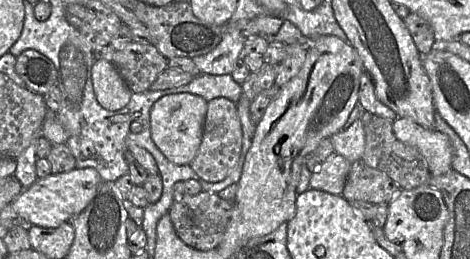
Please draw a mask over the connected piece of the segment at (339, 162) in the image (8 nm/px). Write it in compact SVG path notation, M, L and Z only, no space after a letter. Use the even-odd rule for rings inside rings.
M333 152L322 163L320 171L312 173L309 182L310 189L342 195L351 164L345 157Z

